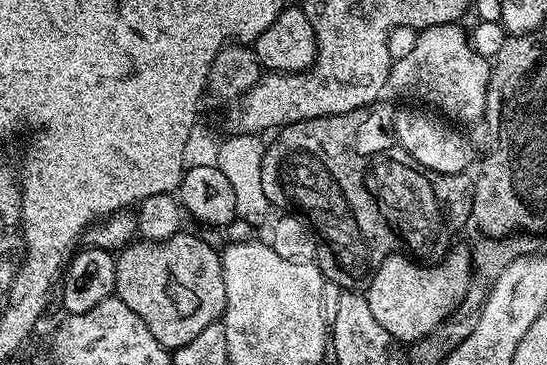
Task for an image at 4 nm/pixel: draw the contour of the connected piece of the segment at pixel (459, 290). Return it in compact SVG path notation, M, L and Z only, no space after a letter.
M466 248L454 249L442 258L443 265L418 263L405 255L392 255L371 274L365 289L367 302L377 323L396 342L418 343L467 300L467 290L473 284L471 254Z

